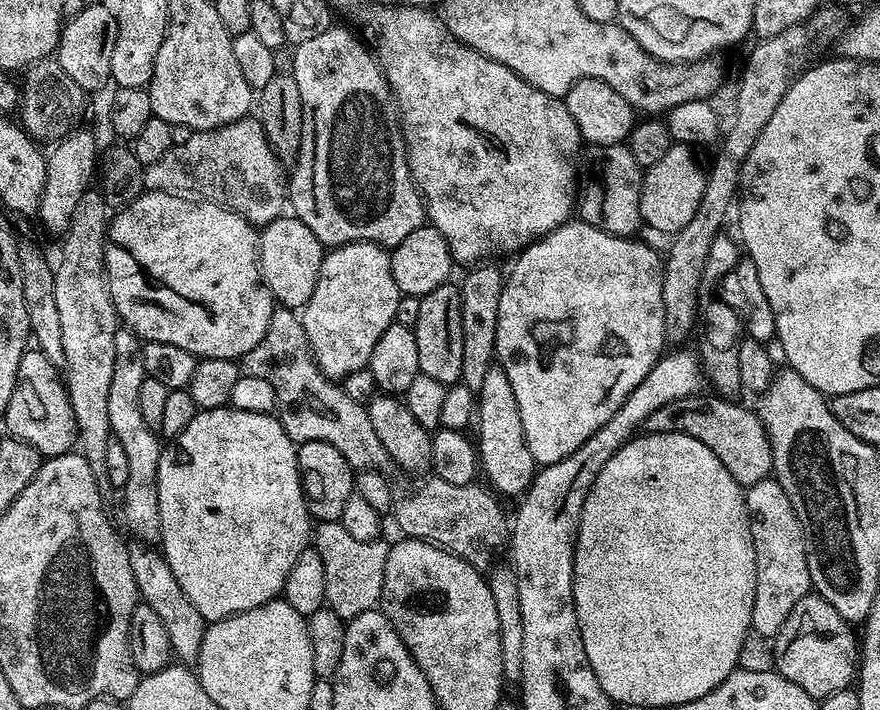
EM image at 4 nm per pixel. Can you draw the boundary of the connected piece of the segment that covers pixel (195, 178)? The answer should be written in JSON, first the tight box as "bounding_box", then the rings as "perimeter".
{"bounding_box":[144,118,289,226],"perimeter":[[[245,118],[224,124],[221,128],[211,128],[205,132],[193,131],[184,141],[173,144],[171,150],[162,154],[158,162],[144,169],[144,186],[149,192],[174,192],[191,194],[201,200],[211,200],[221,204],[234,214],[249,220],[253,226],[265,226],[283,217],[289,203],[289,177],[284,177],[281,157],[269,142],[259,119]]]}

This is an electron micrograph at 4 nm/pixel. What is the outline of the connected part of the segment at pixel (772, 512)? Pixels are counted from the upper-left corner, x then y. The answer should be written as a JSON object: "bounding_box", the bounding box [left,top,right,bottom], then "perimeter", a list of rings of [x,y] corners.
{"bounding_box":[744,478,813,638],"perimeter":[[[774,478],[754,482],[746,488],[744,505],[750,526],[750,538],[754,542],[754,610],[751,631],[755,635],[774,638],[786,626],[790,610],[813,591],[808,555],[804,545],[804,531],[786,498],[786,490]]]}

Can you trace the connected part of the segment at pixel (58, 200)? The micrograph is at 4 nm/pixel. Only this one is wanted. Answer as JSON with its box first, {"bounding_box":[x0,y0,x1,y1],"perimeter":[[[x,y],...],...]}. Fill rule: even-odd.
{"bounding_box":[38,130,98,238],"perimeter":[[[74,130],[70,132],[62,140],[55,141],[56,148],[46,156],[46,186],[44,193],[40,199],[40,206],[38,209],[38,217],[44,223],[44,228],[48,232],[53,232],[56,238],[63,237],[64,233],[68,231],[70,222],[74,218],[74,210],[78,210],[78,202],[82,202],[82,198],[93,187],[94,177],[98,172],[98,148],[96,152],[96,140],[88,132],[80,132],[81,130]]]}

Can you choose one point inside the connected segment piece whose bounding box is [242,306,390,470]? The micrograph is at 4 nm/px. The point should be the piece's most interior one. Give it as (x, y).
(284, 358)

